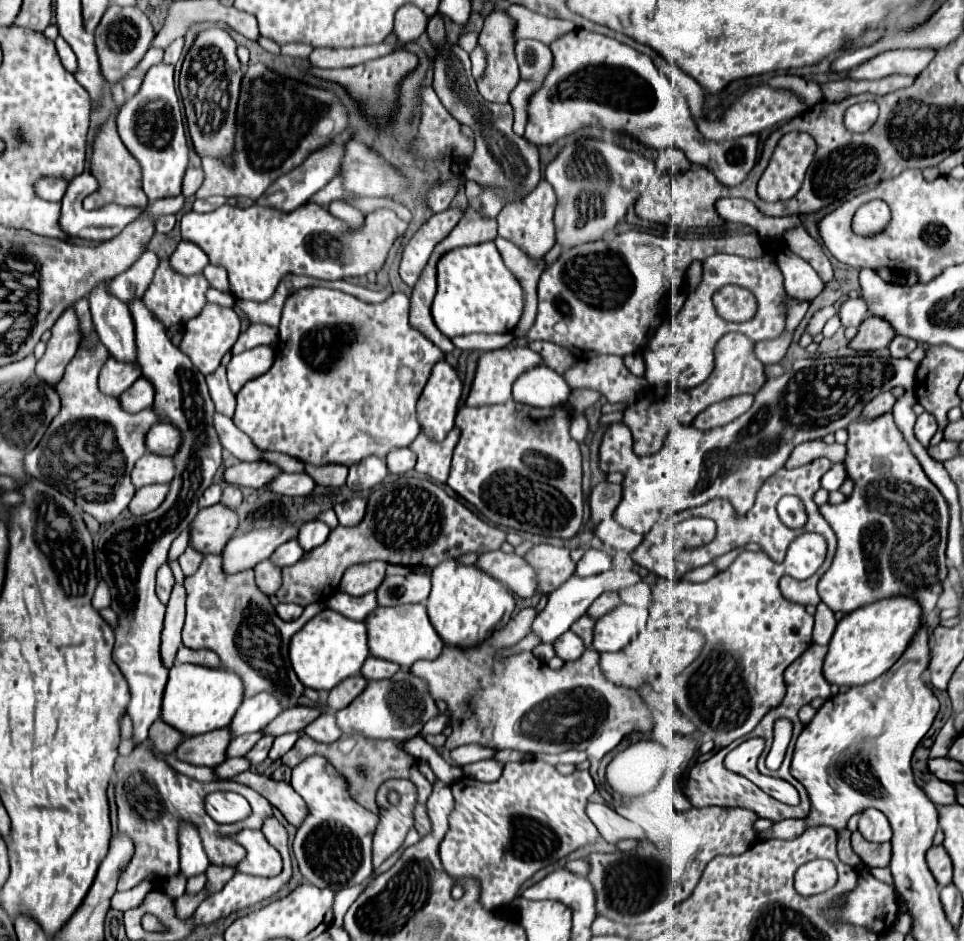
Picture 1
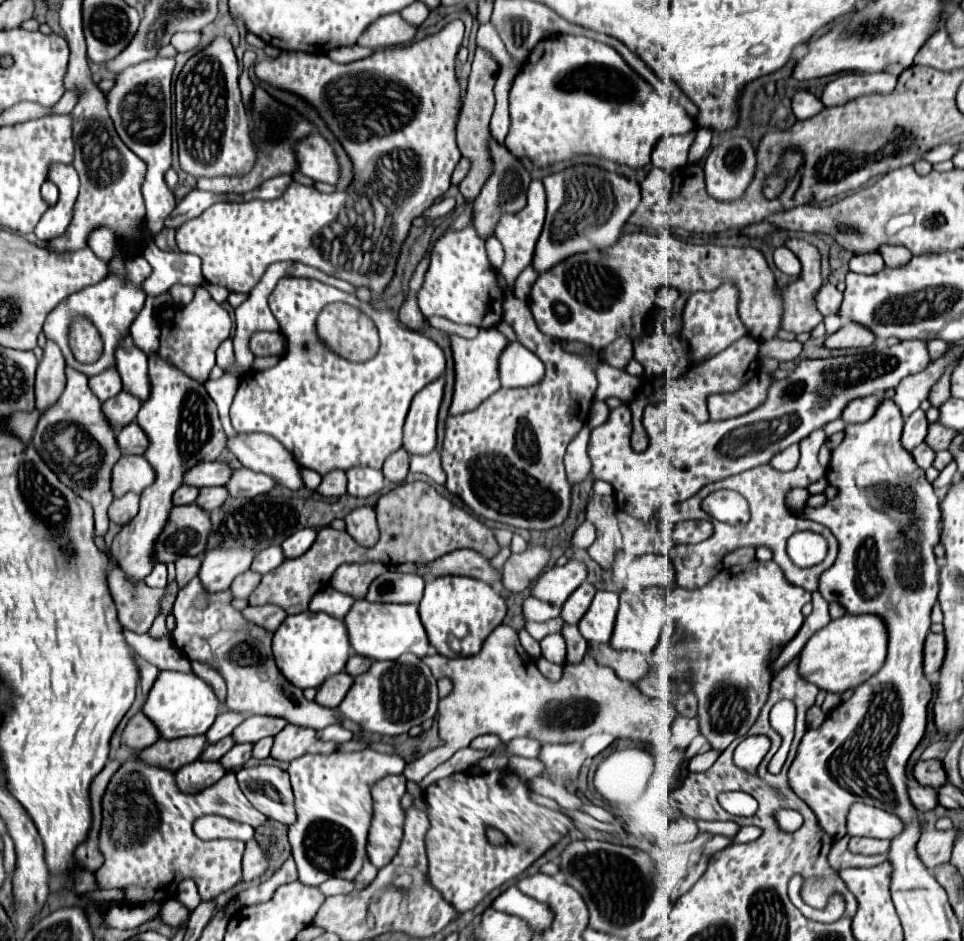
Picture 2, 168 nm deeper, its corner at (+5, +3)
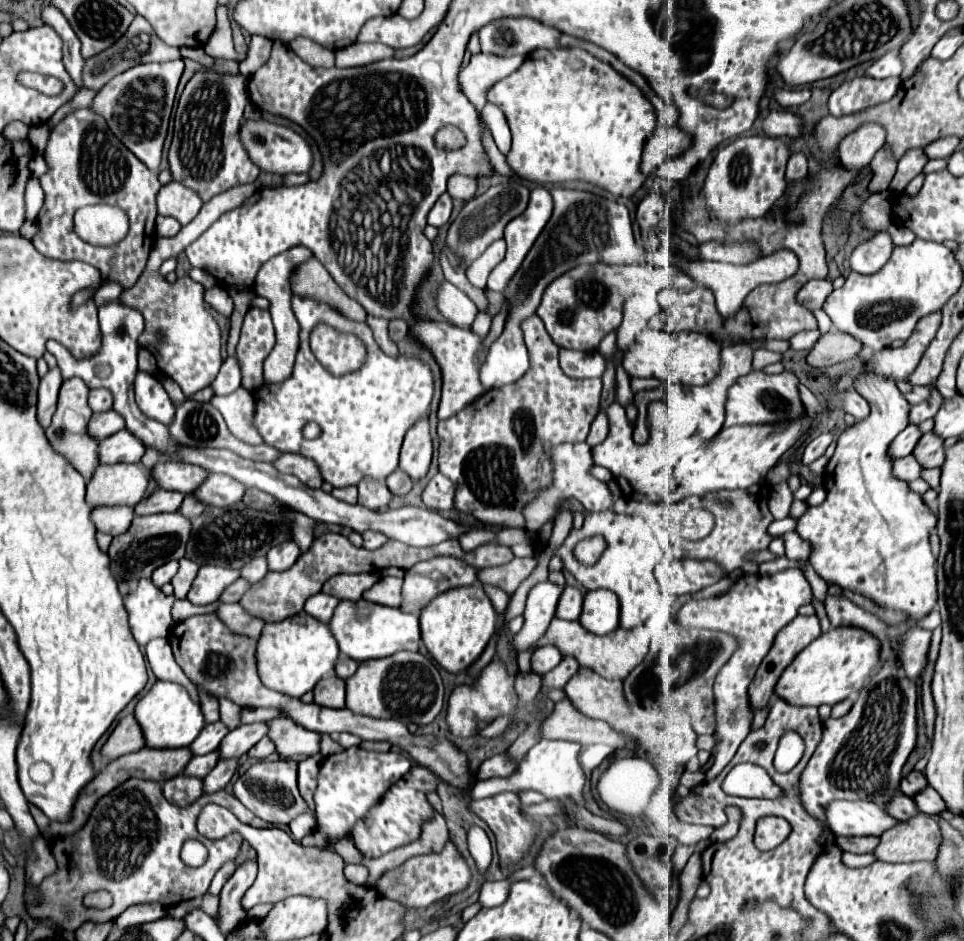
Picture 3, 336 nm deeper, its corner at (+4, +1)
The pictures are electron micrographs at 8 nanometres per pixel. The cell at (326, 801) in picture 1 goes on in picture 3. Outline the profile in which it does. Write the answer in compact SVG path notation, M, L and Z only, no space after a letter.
M352 746L340 754L328 756L322 762L322 770L318 776L318 788L314 792L318 828L308 834L302 844L326 848L326 838L344 838L352 830L352 826L366 816L366 812L384 796L384 792L398 782L408 770L412 762L400 752L368 752L360 746Z

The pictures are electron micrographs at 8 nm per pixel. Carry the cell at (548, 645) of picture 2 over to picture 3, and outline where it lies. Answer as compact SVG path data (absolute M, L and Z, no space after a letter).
M542 646L542 648L536 648L532 652L532 672L538 674L538 676L544 676L546 672L550 672L554 666L558 666L562 660L558 648L554 646Z

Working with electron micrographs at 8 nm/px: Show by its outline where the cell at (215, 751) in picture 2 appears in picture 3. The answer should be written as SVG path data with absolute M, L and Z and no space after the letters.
M212 752L212 754L204 754L204 756L194 756L190 762L188 762L188 766L186 766L186 770L184 770L184 774L188 774L188 776L194 776L194 778L204 778L204 776L208 776L208 772L216 766L216 762L218 762L218 752Z

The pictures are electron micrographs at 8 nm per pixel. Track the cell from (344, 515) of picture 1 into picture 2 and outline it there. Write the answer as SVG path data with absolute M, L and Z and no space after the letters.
M371 506L353 508L343 520L347 524L347 532L351 534L351 538L357 544L361 544L361 546L373 546L379 540L375 510Z

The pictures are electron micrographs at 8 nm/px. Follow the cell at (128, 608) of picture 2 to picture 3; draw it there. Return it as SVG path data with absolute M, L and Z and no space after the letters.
M140 580L138 590L124 598L130 614L130 628L140 646L168 634L172 626L170 610L174 600L176 596L164 596L150 580Z

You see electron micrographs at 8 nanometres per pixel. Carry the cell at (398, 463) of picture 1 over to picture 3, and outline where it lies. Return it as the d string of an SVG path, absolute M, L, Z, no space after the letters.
M398 468L396 472L392 472L388 478L386 478L386 486L390 488L392 494L396 496L404 496L412 490L412 480Z

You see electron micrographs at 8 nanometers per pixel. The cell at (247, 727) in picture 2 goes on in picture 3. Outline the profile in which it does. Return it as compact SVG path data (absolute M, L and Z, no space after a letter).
M264 722L258 724L242 724L236 730L226 734L226 740L222 740L218 752L220 758L240 758L244 756L262 736L266 736L268 726Z

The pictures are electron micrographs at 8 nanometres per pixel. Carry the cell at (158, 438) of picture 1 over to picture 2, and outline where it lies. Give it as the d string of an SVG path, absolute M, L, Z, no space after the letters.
M131 422L129 426L121 428L117 442L121 446L121 450L129 452L129 454L143 454L147 450L149 438L147 434L141 430L141 426L137 426L137 422Z

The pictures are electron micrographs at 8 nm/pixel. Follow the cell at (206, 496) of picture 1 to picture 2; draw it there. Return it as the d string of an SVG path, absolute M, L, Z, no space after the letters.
M181 486L175 494L173 494L173 502L177 506L181 504L193 504L197 500L197 494L199 494L199 488L197 486Z

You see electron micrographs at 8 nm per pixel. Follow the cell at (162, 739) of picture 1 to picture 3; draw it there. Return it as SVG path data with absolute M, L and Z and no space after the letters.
M132 714L124 716L116 728L112 730L112 734L108 736L106 744L102 746L102 756L110 762L114 758L120 758L124 754L130 754L130 752L136 752L144 746L144 736L142 736L142 730L136 722L136 718Z

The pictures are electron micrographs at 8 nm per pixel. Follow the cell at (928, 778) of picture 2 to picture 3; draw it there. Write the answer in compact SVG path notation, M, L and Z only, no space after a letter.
M910 772L908 776L904 776L902 780L900 780L900 792L902 794L906 794L906 796L914 796L914 794L918 794L922 788L926 788L928 786L928 782L926 782L926 778L920 774L920 772Z

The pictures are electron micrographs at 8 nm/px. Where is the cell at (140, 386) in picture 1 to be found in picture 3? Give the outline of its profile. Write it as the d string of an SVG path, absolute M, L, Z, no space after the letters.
M114 410L92 414L92 418L90 418L90 436L94 436L96 440L108 438L108 436L116 434L122 428L124 428L124 420Z

